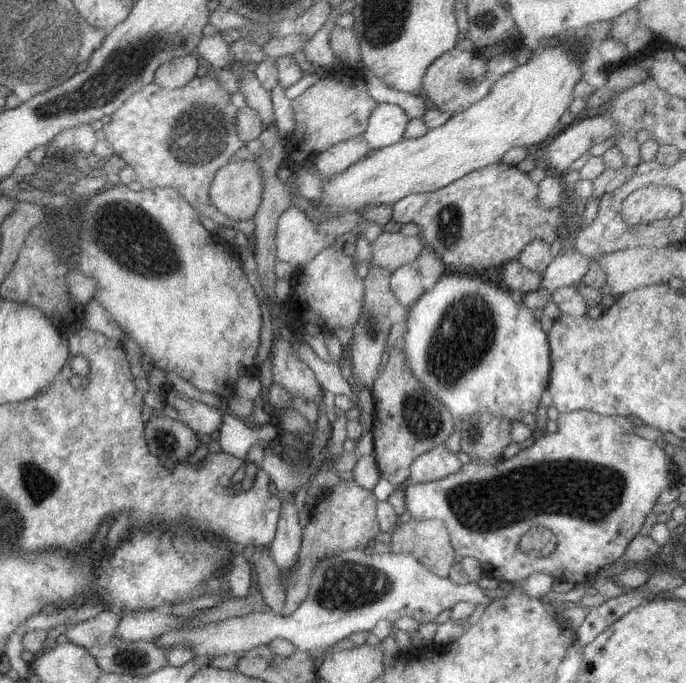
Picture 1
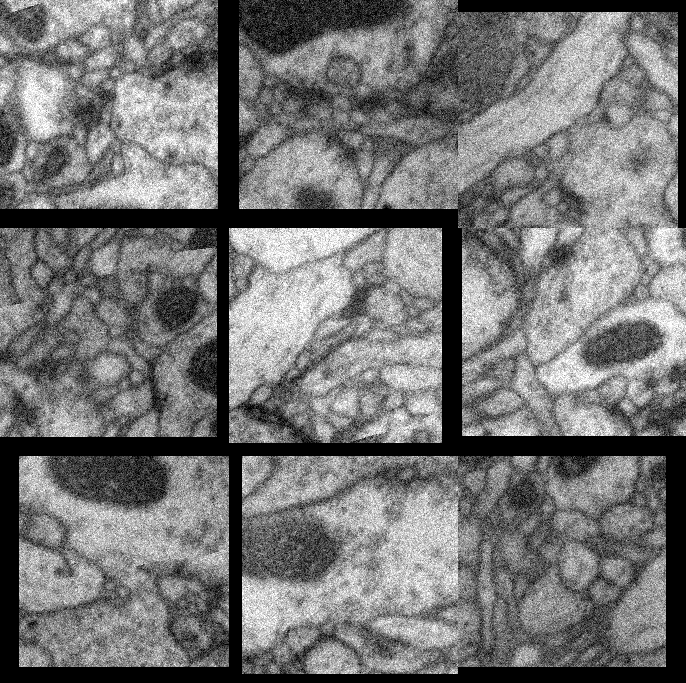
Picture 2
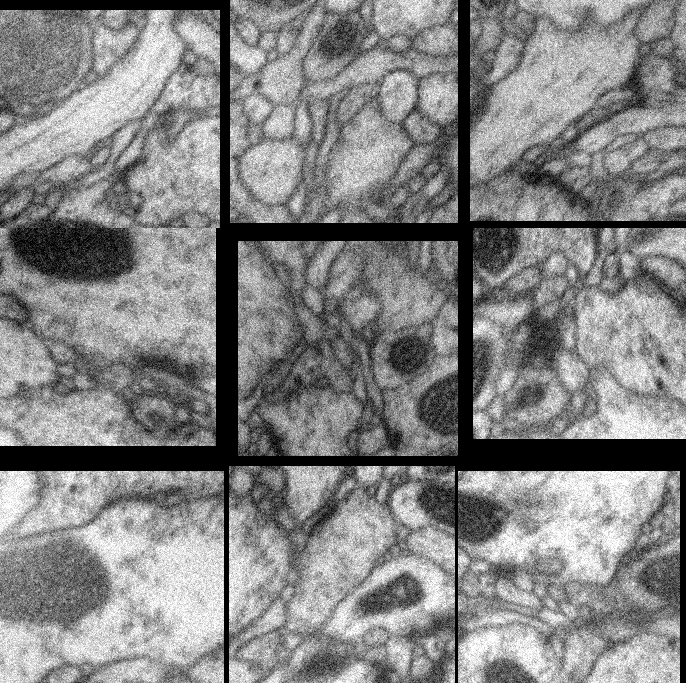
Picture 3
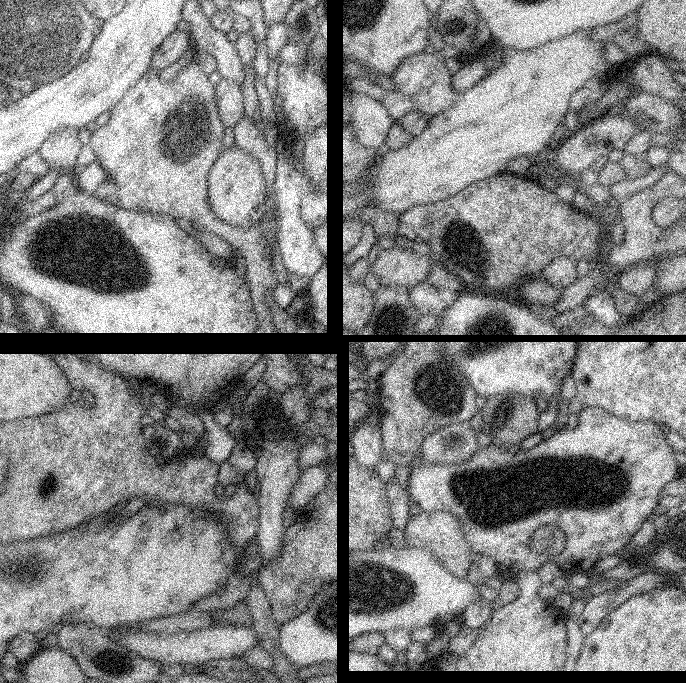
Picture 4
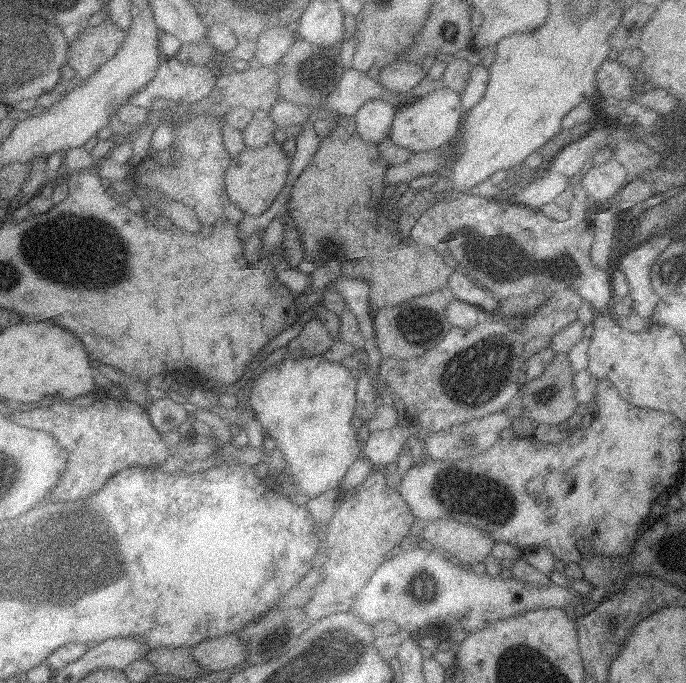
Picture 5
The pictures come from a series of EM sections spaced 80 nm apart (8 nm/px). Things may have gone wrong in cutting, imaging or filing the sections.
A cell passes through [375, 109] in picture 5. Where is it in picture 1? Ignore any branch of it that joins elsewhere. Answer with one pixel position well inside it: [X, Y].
[385, 129]

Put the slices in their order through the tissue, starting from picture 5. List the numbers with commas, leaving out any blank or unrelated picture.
5, 3, 2, 4, 1

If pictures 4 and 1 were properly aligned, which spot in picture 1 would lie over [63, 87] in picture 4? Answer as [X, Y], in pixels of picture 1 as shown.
[63, 93]

